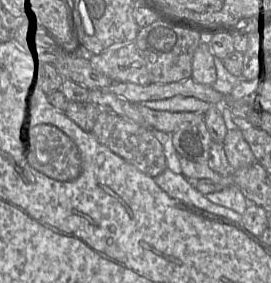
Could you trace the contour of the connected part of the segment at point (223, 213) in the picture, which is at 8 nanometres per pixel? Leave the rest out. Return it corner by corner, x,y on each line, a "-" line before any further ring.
166,168
154,177
155,183
172,199
175,199
196,210
223,217
237,224
242,223
242,215
236,211
215,204
200,193
192,181
183,174
175,174

